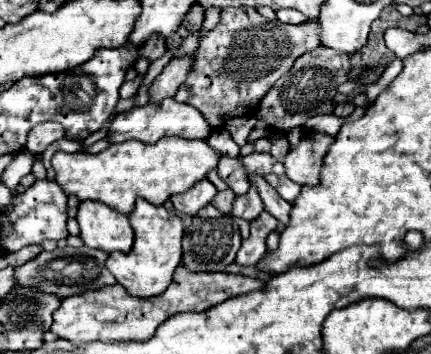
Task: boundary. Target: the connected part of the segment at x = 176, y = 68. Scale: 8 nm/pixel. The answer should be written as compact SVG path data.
M186 56L186 58L180 58L180 60L170 60L168 66L164 68L164 72L152 82L152 86L148 90L150 102L160 104L164 98L174 96L178 86L186 80L190 66L192 66L192 56Z

